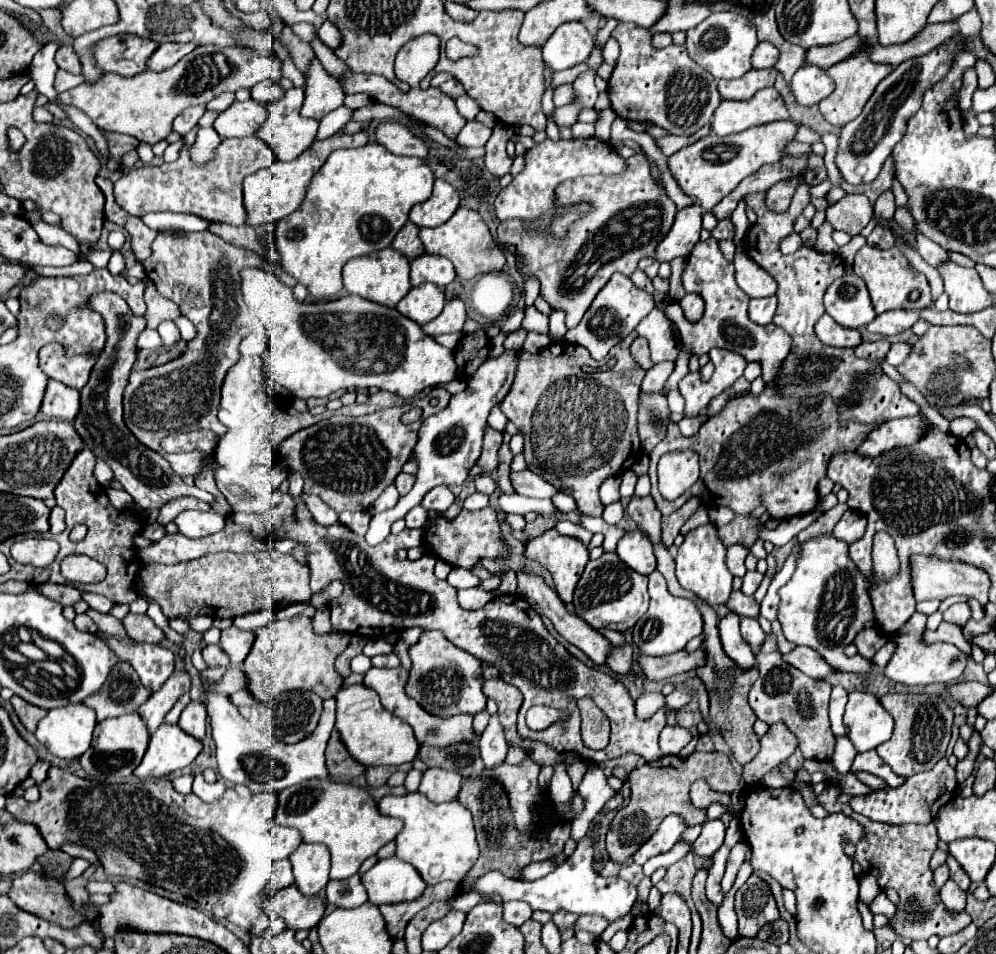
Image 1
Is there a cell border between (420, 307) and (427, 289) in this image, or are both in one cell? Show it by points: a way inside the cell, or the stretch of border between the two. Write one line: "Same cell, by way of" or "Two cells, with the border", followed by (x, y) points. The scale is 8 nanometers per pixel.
Same cell, by way of (423, 298)

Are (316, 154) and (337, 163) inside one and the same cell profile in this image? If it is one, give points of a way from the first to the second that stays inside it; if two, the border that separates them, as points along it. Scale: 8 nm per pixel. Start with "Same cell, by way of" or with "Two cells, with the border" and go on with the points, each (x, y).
Two cells, with the border (277, 223), (301, 208), (313, 177), (321, 170), (321, 167), (333, 151), (364, 147), (369, 142)

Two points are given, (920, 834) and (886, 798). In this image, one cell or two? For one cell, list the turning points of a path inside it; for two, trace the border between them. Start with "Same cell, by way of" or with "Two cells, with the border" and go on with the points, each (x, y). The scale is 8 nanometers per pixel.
Two cells, with the border (850, 803), (851, 809), (855, 813), (864, 815), (866, 818), (878, 821), (879, 823), (904, 825), (907, 823), (929, 824), (933, 822)

